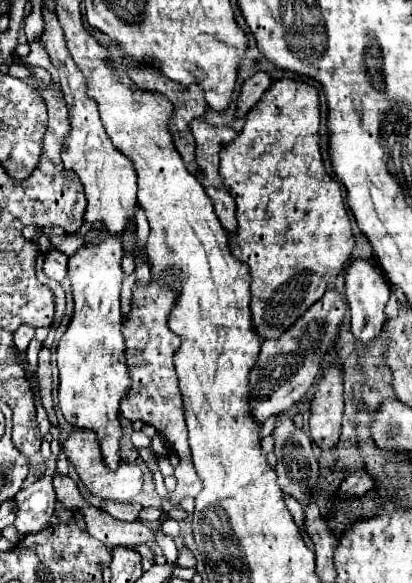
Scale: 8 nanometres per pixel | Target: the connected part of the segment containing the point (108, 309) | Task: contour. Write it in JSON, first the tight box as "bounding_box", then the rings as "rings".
{"bounding_box":[58,239,130,471],"rings":[[[104,239],[92,247],[80,247],[68,257],[68,277],[74,293],[74,317],[58,343],[58,409],[64,419],[78,429],[94,431],[108,469],[116,471],[120,463],[122,427],[118,407],[130,385],[124,357],[120,287],[122,287],[122,241]]]}

